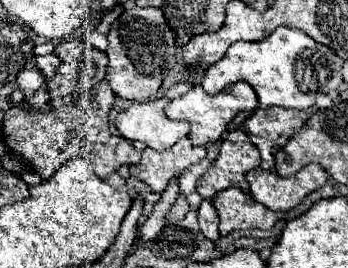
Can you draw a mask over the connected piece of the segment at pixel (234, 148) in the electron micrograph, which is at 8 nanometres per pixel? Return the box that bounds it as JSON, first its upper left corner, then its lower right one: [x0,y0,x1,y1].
[196,129,260,199]

